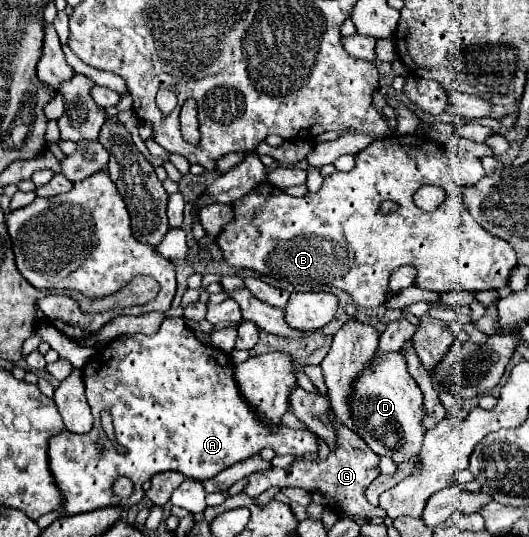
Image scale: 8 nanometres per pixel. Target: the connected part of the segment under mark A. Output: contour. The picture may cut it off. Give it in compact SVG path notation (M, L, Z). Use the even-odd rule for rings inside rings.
M165 317L159 331L153 335L135 333L115 337L87 361L87 365L83 367L83 381L91 413L95 417L93 429L85 435L63 431L61 435L49 439L51 473L65 497L63 511L67 515L105 507L135 507L145 495L145 492L140 492L141 485L161 471L179 471L185 477L205 481L209 477L215 477L215 473L221 473L223 469L235 465L237 461L245 461L247 457L257 455L265 447L271 447L277 455L295 457L319 451L319 439L313 431L289 429L281 423L267 425L263 419L259 419L257 411L243 399L239 391L231 357L211 345L199 343L193 331L185 327L181 317ZM103 411L109 411L113 417L115 441L109 441L107 433L101 427ZM115 443L123 445L127 451L119 453ZM97 445L103 447L103 453L97 451ZM117 475L125 475L133 481L134 489L129 499L119 499L113 495L111 485Z

